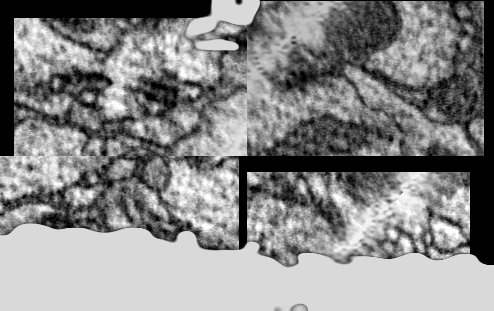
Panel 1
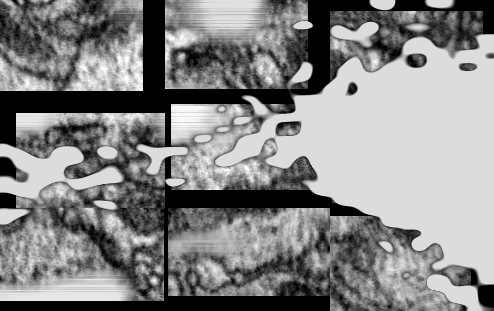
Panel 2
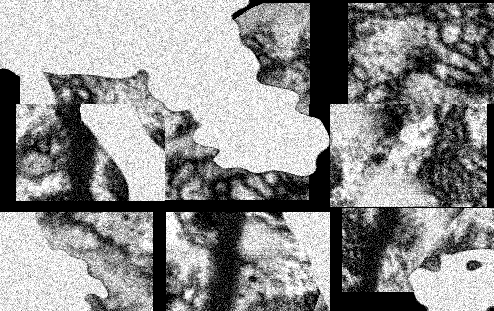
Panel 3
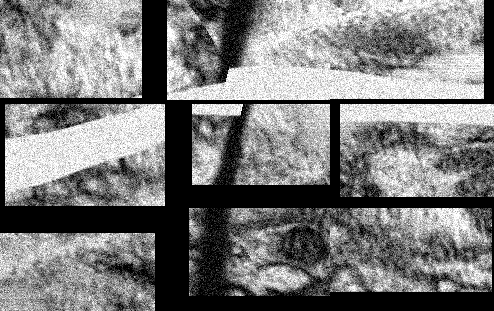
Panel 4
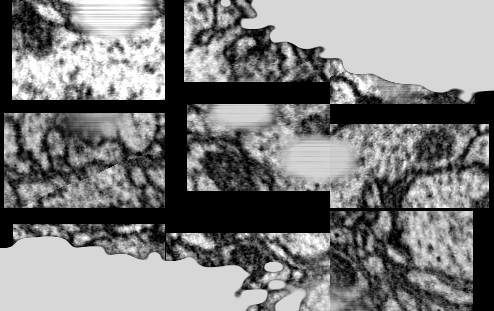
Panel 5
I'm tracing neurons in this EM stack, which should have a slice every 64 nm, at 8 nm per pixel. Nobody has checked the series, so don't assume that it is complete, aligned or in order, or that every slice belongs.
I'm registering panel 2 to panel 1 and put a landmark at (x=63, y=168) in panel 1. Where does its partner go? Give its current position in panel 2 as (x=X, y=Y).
(x=303, y=227)

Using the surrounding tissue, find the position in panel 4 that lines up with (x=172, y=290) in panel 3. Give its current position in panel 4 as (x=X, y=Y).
(x=150, y=164)

